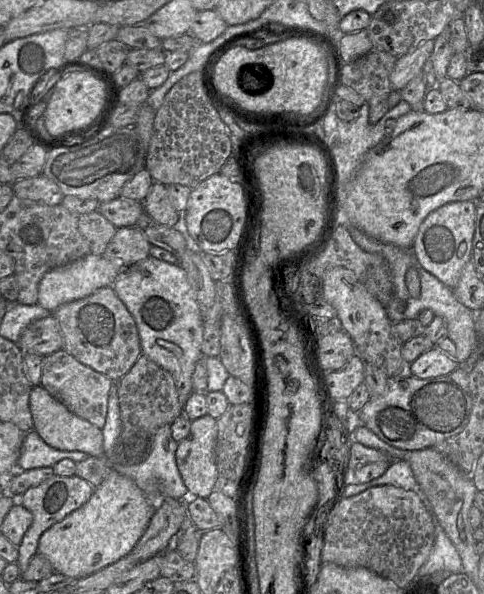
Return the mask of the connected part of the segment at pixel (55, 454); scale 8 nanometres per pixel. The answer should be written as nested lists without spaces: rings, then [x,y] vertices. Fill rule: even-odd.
[[[33,429],[25,433],[20,455],[17,461],[18,471],[31,470],[43,467],[53,467],[63,459],[80,462],[89,455],[81,451],[62,451],[46,444]]]

